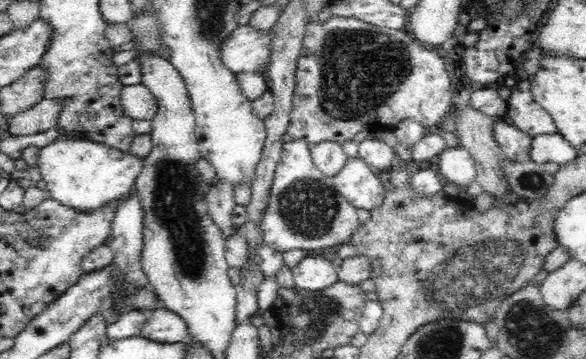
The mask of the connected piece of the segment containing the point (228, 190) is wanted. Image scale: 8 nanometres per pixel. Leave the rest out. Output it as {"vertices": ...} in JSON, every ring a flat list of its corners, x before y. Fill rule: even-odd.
{"vertices":[[218,179,217,183,214,183,206,195,205,201,208,205,208,214,210,218,214,220,214,223,218,225,222,236,226,240,233,232,234,226,232,226,232,209,236,206,237,202,234,200,234,186,224,181,224,179]]}

